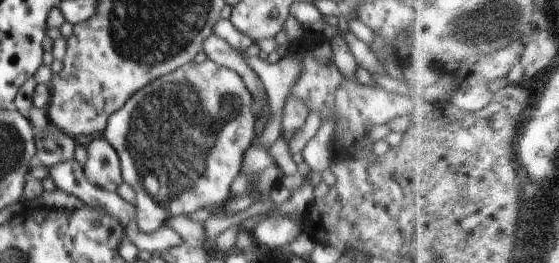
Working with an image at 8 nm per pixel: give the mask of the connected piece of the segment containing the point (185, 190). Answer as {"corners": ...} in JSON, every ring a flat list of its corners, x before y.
{"corners":[[209,59,203,61,203,63,190,62,189,64,183,65,177,70,163,75,160,79,149,83,149,87,151,87,149,91,145,91,145,89,147,89,147,87,145,87,133,93,121,109,115,111,108,118,106,129,101,134,102,138,115,149,115,152,119,157,123,185,124,187,132,189,134,192,134,207,136,208,137,225,143,232,153,232,154,230,160,229,164,226,164,222,168,218,173,218,174,216,187,217,187,215,199,209,216,209,218,206,225,204,231,198,231,183,233,183,237,175,240,175,243,153,249,148,249,145,258,130,257,116,252,109,254,99,247,87,243,84,241,77,239,77,235,71,224,66,219,66]]}

